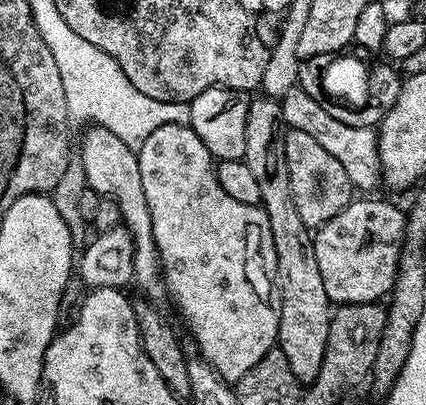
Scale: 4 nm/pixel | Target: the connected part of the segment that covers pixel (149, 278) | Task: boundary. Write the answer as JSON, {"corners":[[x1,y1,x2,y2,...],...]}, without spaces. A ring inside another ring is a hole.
{"corners":[[101,125,85,128,84,142,78,145,78,165,84,170,88,188,99,193,101,198,108,198,121,208,122,224,128,229,133,243,134,285,141,289,148,299,169,296,168,284,164,282,164,269,160,266,158,247,154,243,152,216,146,199,146,190,142,187,142,171,138,171,137,150,122,143,114,131]]}

